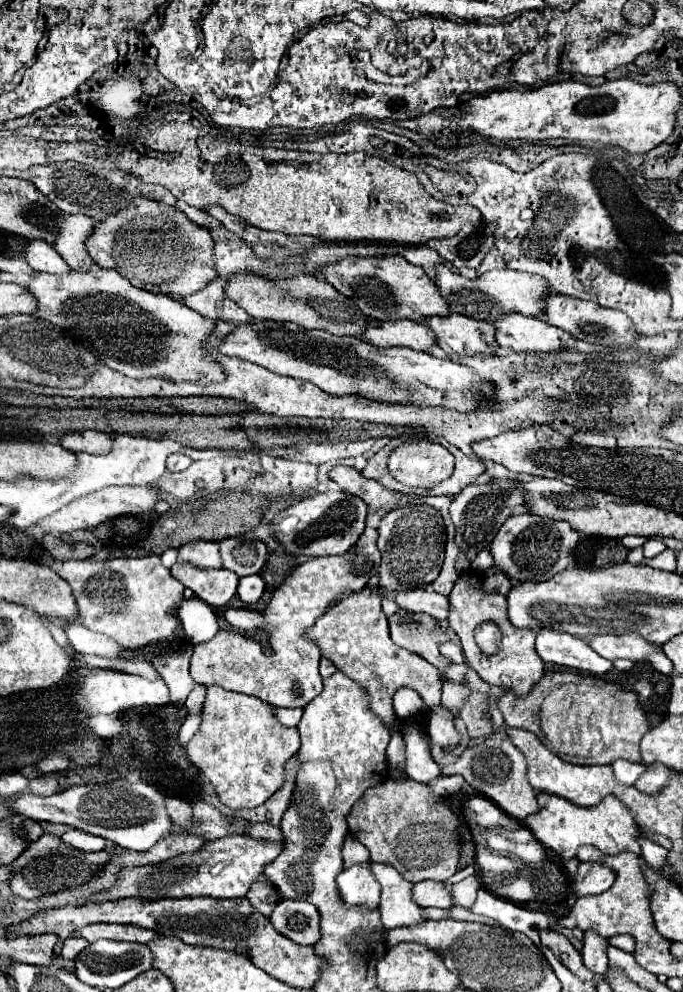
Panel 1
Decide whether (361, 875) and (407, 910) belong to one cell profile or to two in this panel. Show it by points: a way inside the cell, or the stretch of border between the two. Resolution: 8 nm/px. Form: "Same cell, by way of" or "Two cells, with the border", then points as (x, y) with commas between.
Two cells, with the border (371, 863), (370, 871), (372, 871), (372, 875), (374, 875), (381, 887), (381, 897), (377, 910)

